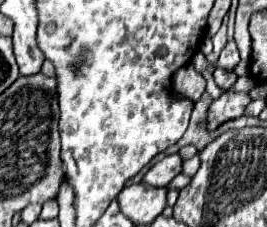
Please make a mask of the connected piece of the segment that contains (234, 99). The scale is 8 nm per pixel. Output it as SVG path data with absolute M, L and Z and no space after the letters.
M224 92L219 98L214 99L206 117L208 129L214 130L222 123L239 118L245 114L251 96L244 92Z

